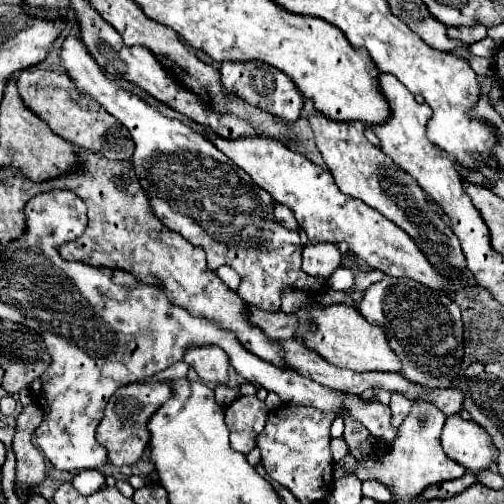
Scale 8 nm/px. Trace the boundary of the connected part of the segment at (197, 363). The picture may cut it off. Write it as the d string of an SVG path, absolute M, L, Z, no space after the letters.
M192 347L184 355L200 379L206 383L226 383L228 381L228 355L220 347Z

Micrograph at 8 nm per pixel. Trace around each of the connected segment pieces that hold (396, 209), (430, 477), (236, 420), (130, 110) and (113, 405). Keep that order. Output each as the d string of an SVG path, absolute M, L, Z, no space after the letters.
M306 101L302 111L310 119L310 125L312 125L314 137L316 137L316 145L318 145L330 173L334 175L338 189L350 197L362 199L366 205L380 211L386 219L390 219L402 231L406 231L412 237L412 241L420 247L420 251L424 251L426 259L434 267L438 267L438 271L444 277L462 275L466 271L466 259L460 249L458 237L444 223L444 219L438 213L434 213L434 209L430 207L428 197L424 195L420 185L406 171L402 171L388 155L384 155L380 149L376 149L364 137L364 123L360 123L360 121L350 121L350 123L330 121L312 107L312 101Z
M416 401L412 405L412 411L408 413L408 419L404 419L404 423L398 427L398 435L390 447L390 453L386 453L384 459L380 459L378 462L358 461L352 475L356 475L360 481L378 479L392 491L392 495L398 503L416 501L416 497L432 483L442 483L448 479L462 477L466 473L466 469L460 467L458 463L454 463L450 457L446 457L446 453L442 451L442 445L440 445L440 433L442 433L444 419L446 419L446 415L440 413L440 409L436 405L432 405L430 401Z
M238 397L226 407L230 443L236 451L248 453L256 447L256 435L264 429L268 409L258 397Z
M72 31L70 37L66 37L64 47L60 51L62 67L68 75L72 75L72 81L76 87L96 99L110 115L114 115L132 135L132 141L136 145L132 155L132 167L140 181L142 191L150 199L152 213L174 233L182 235L188 243L194 247L202 247L206 253L208 269L216 271L220 265L230 265L240 277L242 283L238 287L238 297L244 299L244 303L254 305L264 311L280 311L280 295L282 289L304 289L314 293L314 287L306 287L306 281L310 279L302 271L302 245L300 237L294 231L288 231L280 227L280 223L274 219L274 201L272 197L260 189L246 171L236 167L224 153L220 153L210 139L206 139L202 133L196 133L194 129L186 127L184 123L176 119L168 119L160 115L150 103L142 101L138 95L128 93L112 83L112 79L100 71L98 63L90 57L86 47L80 39L76 39L76 31Z
M166 381L162 383L150 383L150 385L140 385L140 383L132 383L126 387L120 387L108 401L106 409L104 409L104 419L100 421L98 429L96 429L96 441L106 447L108 451L108 459L112 465L122 467L122 465L134 465L140 455L144 453L148 441L150 441L150 433L146 429L148 419L152 417L152 413L166 401L170 399L172 389L168 387Z

